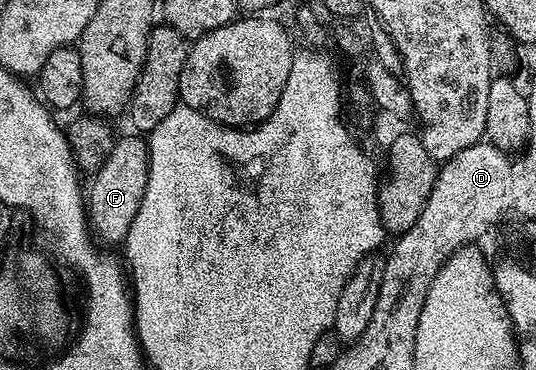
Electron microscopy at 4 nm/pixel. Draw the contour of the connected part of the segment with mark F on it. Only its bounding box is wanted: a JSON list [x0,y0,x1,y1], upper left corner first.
[87,133,149,244]

